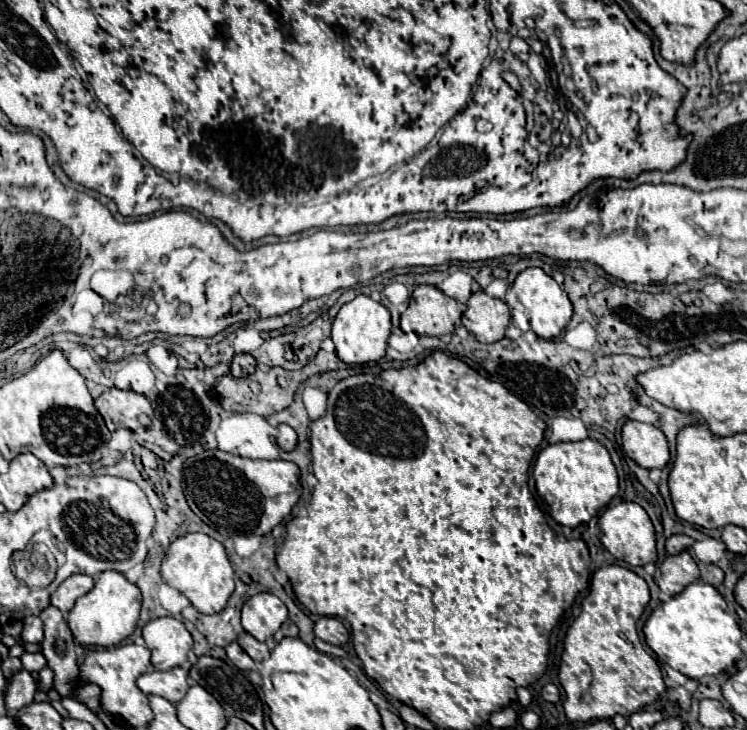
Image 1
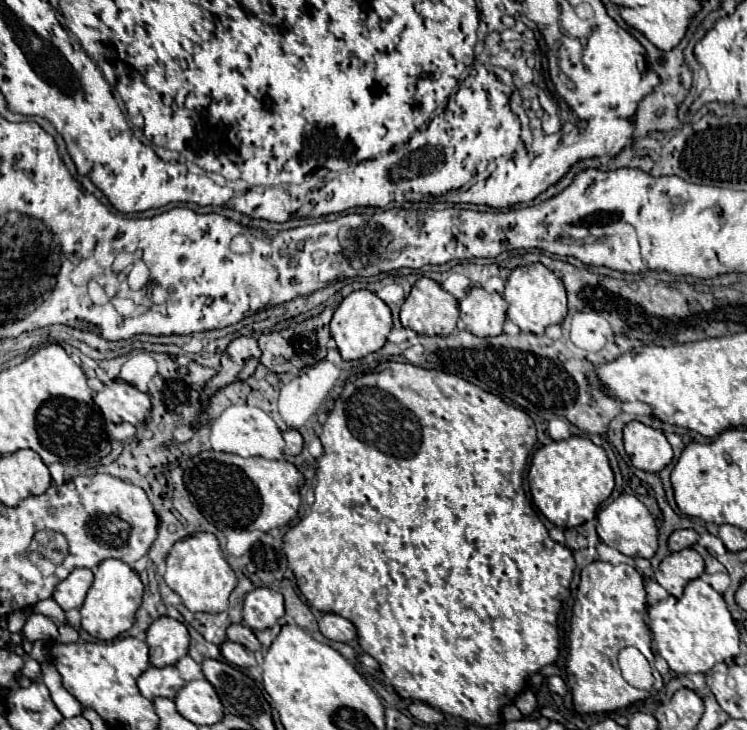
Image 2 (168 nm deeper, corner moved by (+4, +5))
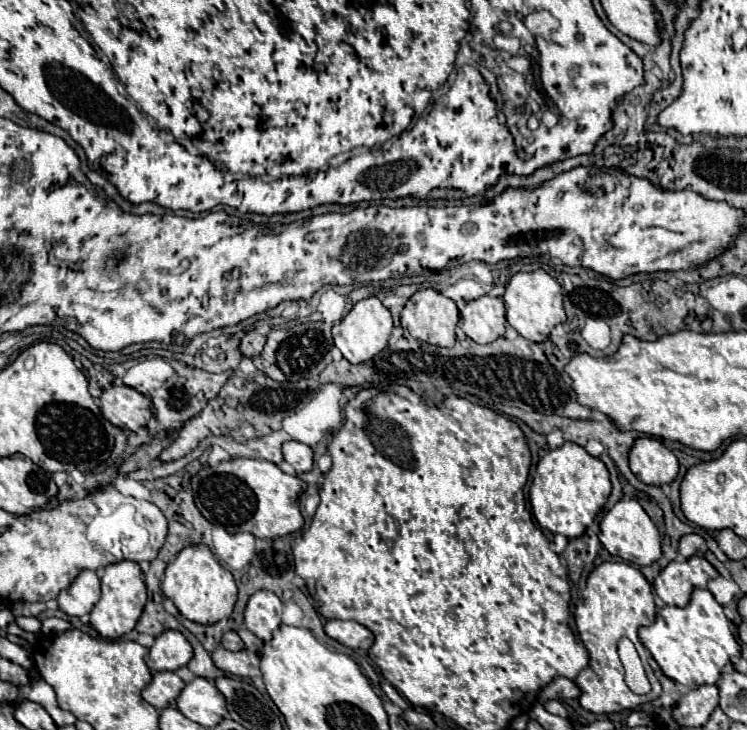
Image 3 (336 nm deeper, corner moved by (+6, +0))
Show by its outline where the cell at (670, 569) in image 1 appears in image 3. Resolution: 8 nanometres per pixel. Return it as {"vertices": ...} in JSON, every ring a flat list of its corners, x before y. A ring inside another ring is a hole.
{"vertices":[[695,555,685,561,669,563,669,567,657,575,653,587,665,605,685,607,693,589,707,587,707,581,715,579,717,575,717,569,705,557]]}

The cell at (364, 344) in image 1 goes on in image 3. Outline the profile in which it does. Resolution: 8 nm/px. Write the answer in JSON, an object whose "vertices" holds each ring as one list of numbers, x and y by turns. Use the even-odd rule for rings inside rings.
{"vertices":[[367,297,357,301,353,309,347,313,347,317,333,327,333,341,335,341,335,347,343,353,343,357,349,363,363,363,373,359,379,351,387,347,391,329,393,329,393,319,389,309,377,297]]}

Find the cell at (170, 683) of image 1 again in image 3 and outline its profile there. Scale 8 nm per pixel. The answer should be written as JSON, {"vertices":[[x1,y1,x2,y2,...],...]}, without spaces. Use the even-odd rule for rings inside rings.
{"vertices":[[171,671,155,673,151,683,143,689,143,699,149,705,153,705,157,711,175,707,175,699,179,697,183,687,185,687,185,683,175,673,171,673]]}

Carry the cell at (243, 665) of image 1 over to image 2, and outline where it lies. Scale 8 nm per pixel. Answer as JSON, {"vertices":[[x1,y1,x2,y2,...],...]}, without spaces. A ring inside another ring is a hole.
{"vertices":[[225,640,221,644,221,654,223,658,229,662,229,664,235,664,239,668,251,668,251,666,257,666,255,662,255,654,251,650,247,650,245,646,237,644,237,642,231,642,231,640]]}

